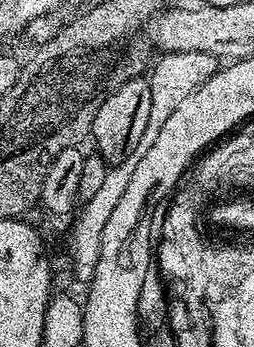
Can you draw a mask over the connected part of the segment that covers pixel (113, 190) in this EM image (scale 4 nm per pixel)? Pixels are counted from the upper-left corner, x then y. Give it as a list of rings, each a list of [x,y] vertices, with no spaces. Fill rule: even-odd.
[[[204,51],[162,53],[153,62],[148,73],[152,87],[152,112],[148,114],[148,127],[144,127],[144,135],[140,135],[140,143],[136,143],[136,151],[132,151],[132,155],[128,155],[128,159],[124,159],[118,165],[107,168],[106,178],[100,186],[100,191],[96,191],[96,195],[92,195],[92,199],[88,199],[81,206],[82,214],[75,219],[74,230],[70,233],[70,253],[74,256],[74,273],[82,283],[88,283],[94,277],[96,263],[100,259],[100,239],[104,239],[104,227],[108,224],[116,203],[120,203],[124,190],[128,188],[132,171],[136,171],[136,163],[140,163],[148,147],[156,143],[156,138],[160,136],[160,127],[164,127],[164,122],[176,112],[176,107],[180,107],[180,103],[184,103],[184,99],[188,99],[188,95],[192,95],[192,91],[196,91],[213,73],[218,72],[219,68],[219,58]]]

